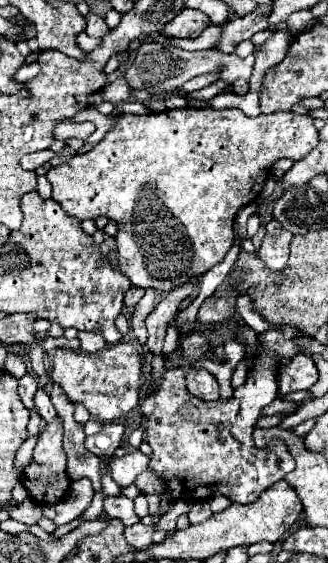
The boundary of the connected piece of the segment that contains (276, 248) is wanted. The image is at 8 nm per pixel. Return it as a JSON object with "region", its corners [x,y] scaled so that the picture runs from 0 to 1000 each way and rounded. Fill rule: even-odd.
{"region":[[[826,389],[814,396],[814,417],[808,417],[808,425],[802,425],[784,453],[796,456],[796,464],[820,478],[851,481],[851,478],[863,478],[875,471],[887,421],[893,417],[875,407],[863,407],[845,389]]]}

